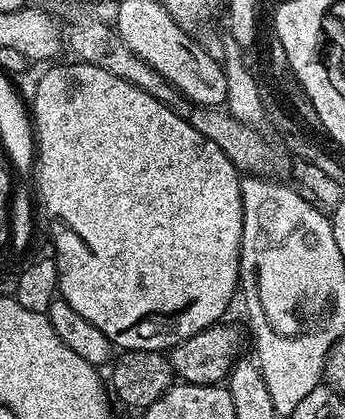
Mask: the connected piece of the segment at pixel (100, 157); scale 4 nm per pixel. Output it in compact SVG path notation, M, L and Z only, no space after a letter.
M52 64L38 75L33 85L29 109L33 114L33 121L39 125L39 190L41 203L46 203L53 218L49 231L55 240L53 256L56 271L59 272L58 292L62 300L67 301L69 307L73 307L73 311L78 311L84 319L89 319L93 327L105 331L112 346L120 350L169 351L174 345L179 345L185 339L205 331L210 325L220 324L226 318L223 316L226 315L231 300L234 297L236 300L239 289L239 248L243 230L243 182L240 170L227 160L225 151L217 147L217 143L205 139L201 131L194 129L188 118L174 113L165 103L141 91L141 87L133 87L133 83L117 79L117 75L109 75L109 71L101 71L101 67L96 65L57 64Z

